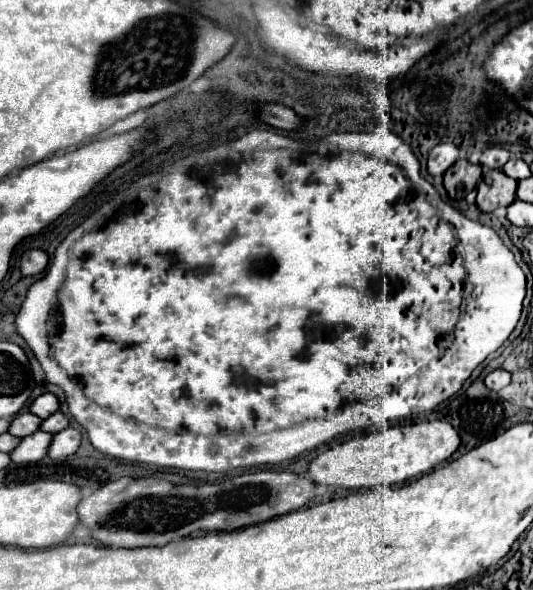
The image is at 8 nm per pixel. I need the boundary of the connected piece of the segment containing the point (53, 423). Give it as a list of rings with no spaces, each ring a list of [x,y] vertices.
[[[56,411],[54,415],[50,415],[48,419],[44,419],[40,423],[40,431],[46,431],[46,433],[58,433],[58,431],[62,431],[66,427],[68,427],[68,419],[60,411]]]

